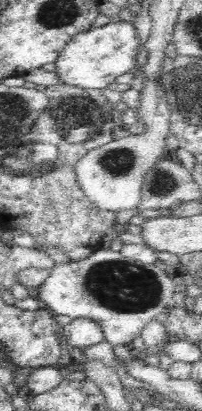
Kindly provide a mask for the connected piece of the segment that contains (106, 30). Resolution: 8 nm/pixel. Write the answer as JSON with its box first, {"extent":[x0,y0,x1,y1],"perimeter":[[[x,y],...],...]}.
{"extent":[54,22,143,90],"perimeter":[[[133,22],[109,23],[89,32],[76,34],[60,52],[56,60],[54,75],[60,85],[89,90],[106,90],[119,76],[130,73],[137,63],[143,48],[138,45]]]}

